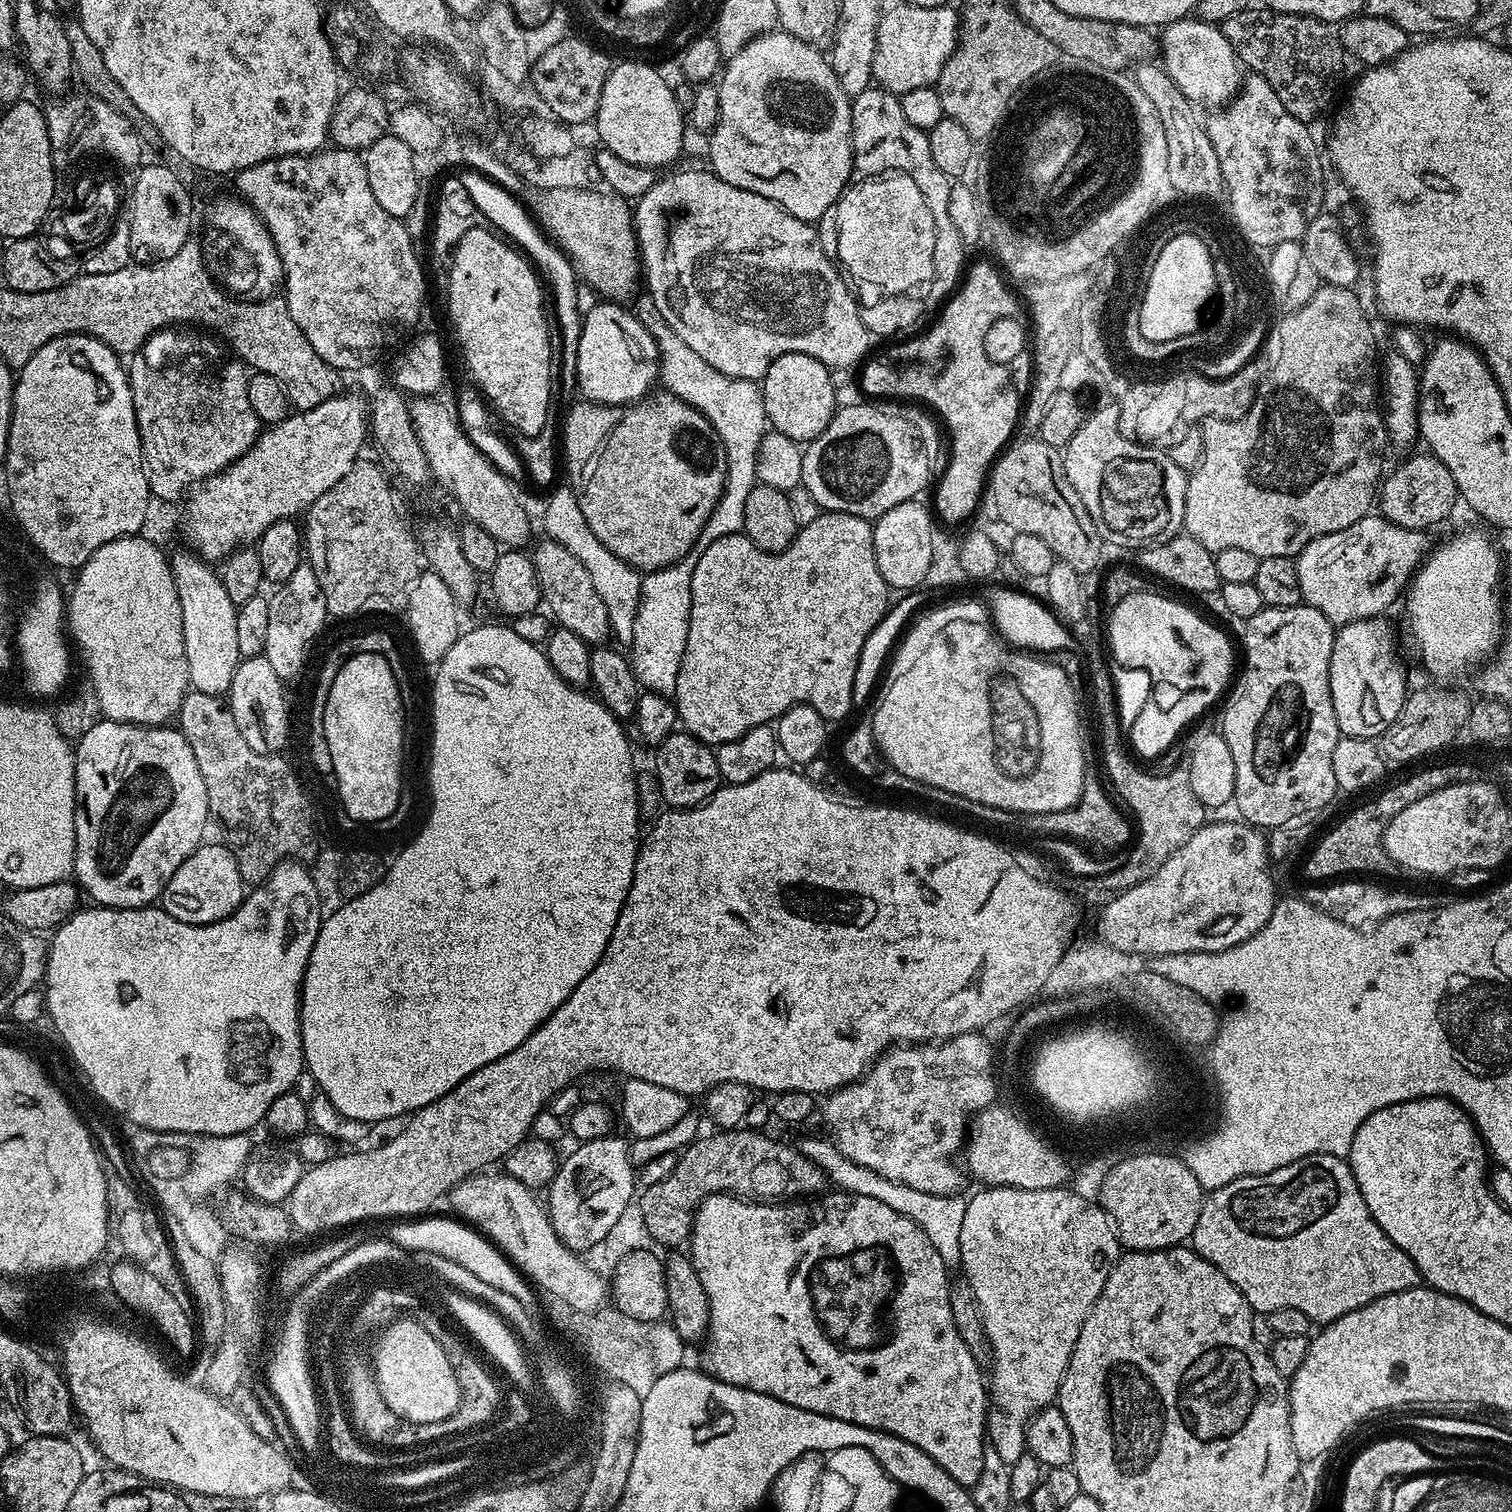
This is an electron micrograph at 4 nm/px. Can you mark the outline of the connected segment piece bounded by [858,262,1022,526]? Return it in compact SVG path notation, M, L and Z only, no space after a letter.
M989 263L976 264L963 273L962 283L947 297L942 311L935 317L936 325L929 332L924 332L921 336L906 341L905 344L896 344L893 348L878 353L876 357L873 355L865 359L859 369L860 374L858 372L858 388L860 384L861 390L868 395L865 397L903 398L908 402L919 402L931 409L942 424L944 419L943 427L946 429L947 439L948 436L952 439L952 453L948 456L948 465L945 466L944 473L940 476L940 485L936 488L934 512L939 519L941 516L946 522L944 524L948 526L963 525L960 523L977 511L990 469L1013 439L1012 431L1015 430L1016 424L1018 428L1018 421L1022 416L1022 396L1011 384L1007 368L993 367L984 358L980 347L980 336L984 335L985 328L996 318L997 313L1005 313L1008 304L1017 297L1017 293L1006 283L1001 269L995 263Z

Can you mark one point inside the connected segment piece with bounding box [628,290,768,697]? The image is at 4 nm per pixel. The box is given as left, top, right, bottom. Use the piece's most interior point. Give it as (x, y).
(735, 407)

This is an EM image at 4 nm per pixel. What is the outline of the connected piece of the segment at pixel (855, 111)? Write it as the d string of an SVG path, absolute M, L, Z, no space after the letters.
M873 86L862 90L862 94L851 97L852 102L852 166L860 178L879 177L888 173L907 173L922 192L928 192L926 203L935 220L940 220L940 232L952 228L948 224L950 214L944 216L944 208L949 209L954 198L954 188L950 184L944 188L949 177L938 170L930 154L927 131L913 126L902 114L900 96L887 92L885 88Z

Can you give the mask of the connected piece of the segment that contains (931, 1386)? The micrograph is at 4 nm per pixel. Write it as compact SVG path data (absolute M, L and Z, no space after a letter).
M839 1190L833 1191L833 1193L833 1196L824 1194L819 1198L809 1199L807 1202L788 1202L783 1206L777 1206L772 1202L749 1202L747 1199L731 1194L717 1194L707 1196L700 1204L700 1207L696 1209L696 1217L692 1219L690 1229L690 1245L692 1244L690 1259L698 1278L702 1278L702 1290L706 1290L706 1298L710 1306L710 1318L708 1319L708 1331L706 1333L708 1349L704 1352L705 1365L703 1364L703 1367L717 1380L727 1384L773 1396L790 1406L798 1406L802 1410L810 1410L814 1414L826 1414L830 1418L842 1418L842 1422L854 1422L858 1426L866 1426L879 1432L894 1434L914 1446L918 1446L918 1450L926 1450L926 1454L930 1454L930 1458L934 1458L934 1462L938 1462L938 1466L942 1466L942 1470L946 1470L946 1474L950 1474L950 1478L954 1478L962 1485L971 1486L977 1482L982 1473L983 1446L986 1443L990 1392L986 1387L985 1373L984 1376L980 1373L983 1372L982 1365L976 1361L974 1354L970 1354L970 1350L966 1350L966 1342L962 1342L962 1334L958 1334L958 1326L954 1326L954 1314L950 1314L950 1290L948 1289L950 1269L947 1264L942 1262L942 1258L938 1255L938 1250L934 1250L934 1245L930 1242L930 1238L926 1238L926 1234L922 1234L922 1230L914 1222L910 1222L910 1218L906 1218L906 1214L898 1214L898 1210L890 1210L890 1206L886 1206L886 1202L878 1202L878 1198L856 1196L852 1192Z

